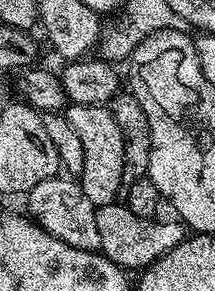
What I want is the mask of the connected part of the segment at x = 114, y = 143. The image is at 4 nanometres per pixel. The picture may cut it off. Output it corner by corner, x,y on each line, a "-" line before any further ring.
72,104
65,108
64,115
71,121
71,129
79,133
83,141
83,173
79,182
83,193
96,208
118,202
123,191
123,133
115,125
115,117
108,106

